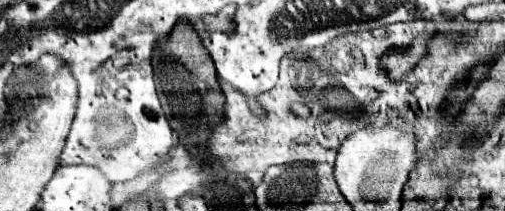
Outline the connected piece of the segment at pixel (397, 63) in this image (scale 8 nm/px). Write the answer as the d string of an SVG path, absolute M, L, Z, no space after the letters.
M413 42L411 46L407 46L405 50L395 50L385 58L385 66L389 68L393 78L399 78L401 72L405 72L409 66L413 66L421 54L425 52L425 46L421 46L421 42Z

